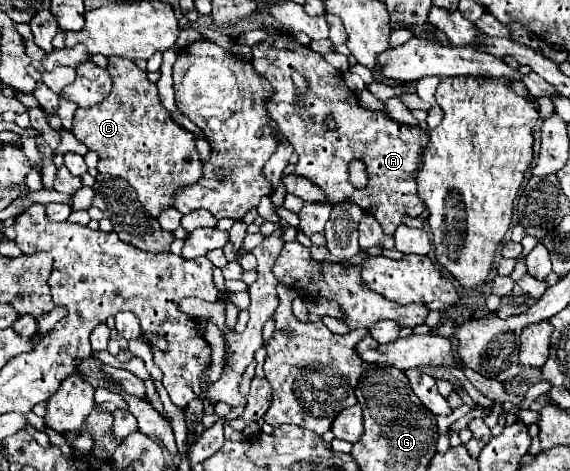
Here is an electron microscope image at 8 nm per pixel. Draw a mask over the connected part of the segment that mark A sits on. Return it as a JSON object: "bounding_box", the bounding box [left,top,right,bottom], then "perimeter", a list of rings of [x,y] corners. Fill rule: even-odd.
{"bounding_box":[252,25,430,235],"perimeter":[[[262,25],[262,29],[266,31],[266,39],[256,43],[252,47],[252,65],[258,71],[260,77],[264,77],[274,88],[273,96],[266,103],[268,109],[268,117],[274,119],[279,131],[284,133],[284,137],[292,143],[294,151],[298,153],[298,163],[296,163],[296,173],[310,179],[314,185],[318,185],[328,203],[334,201],[346,201],[346,199],[354,199],[356,205],[360,205],[366,213],[372,213],[378,223],[382,225],[382,229],[392,235],[394,229],[402,223],[404,215],[412,215],[418,217],[426,207],[422,205],[418,191],[416,191],[416,179],[414,173],[416,169],[422,165],[422,149],[430,143],[430,135],[426,129],[422,129],[420,125],[412,127],[412,125],[402,125],[392,121],[386,113],[378,113],[378,111],[370,111],[362,105],[358,105],[356,95],[344,85],[344,77],[338,69],[334,69],[324,55],[312,51],[306,45],[300,45],[290,33],[282,33],[272,25]],[[292,73],[300,73],[306,81],[308,81],[308,91],[304,95],[304,101],[300,103],[296,100],[296,87],[292,81]],[[332,113],[336,119],[336,129],[328,131],[324,125],[326,115]],[[354,159],[362,159],[366,165],[366,175],[368,175],[368,185],[364,189],[354,189],[354,185],[350,183],[350,161]]]}

